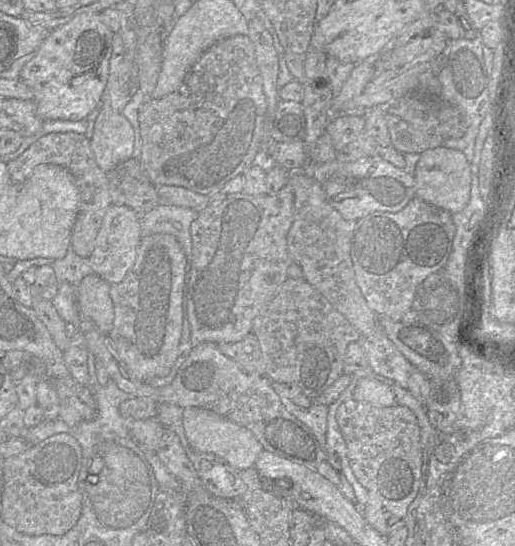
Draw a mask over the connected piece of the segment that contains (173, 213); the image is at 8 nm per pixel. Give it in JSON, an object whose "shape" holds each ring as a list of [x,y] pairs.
{"shape":[[[158,204],[141,220],[142,237],[157,233],[173,235],[182,246],[188,266],[192,254],[190,225],[197,218],[199,210]]]}

